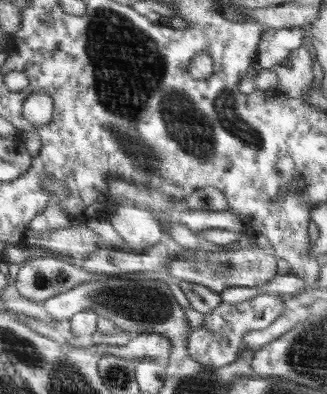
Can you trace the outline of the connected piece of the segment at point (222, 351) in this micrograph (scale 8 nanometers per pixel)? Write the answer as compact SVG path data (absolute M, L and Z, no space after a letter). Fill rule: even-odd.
M260 293L254 298L230 304L222 301L215 310L204 314L202 328L191 331L188 335L189 352L195 361L203 366L221 368L235 362L243 346L241 339L252 331L268 328L276 318L286 310L278 294Z

